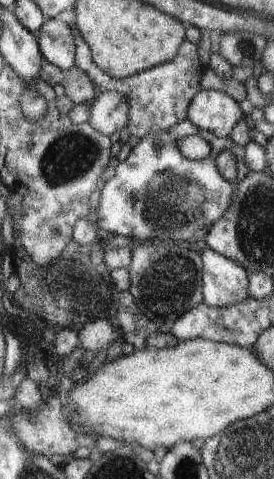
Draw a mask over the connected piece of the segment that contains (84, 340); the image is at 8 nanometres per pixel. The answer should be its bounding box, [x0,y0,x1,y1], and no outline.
[77,318,122,353]

